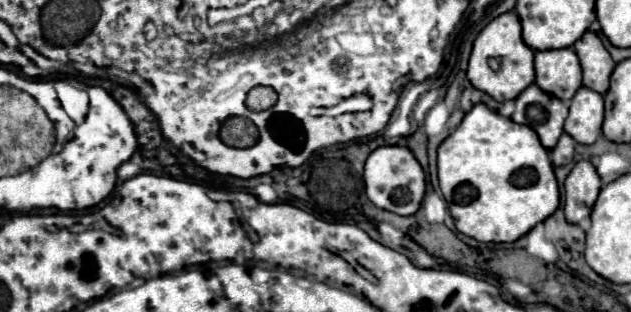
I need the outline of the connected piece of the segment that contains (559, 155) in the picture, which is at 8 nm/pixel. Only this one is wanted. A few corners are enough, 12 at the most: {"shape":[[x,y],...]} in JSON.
{"shape":[[563,134],[551,150],[553,166],[571,164],[575,140]]}

